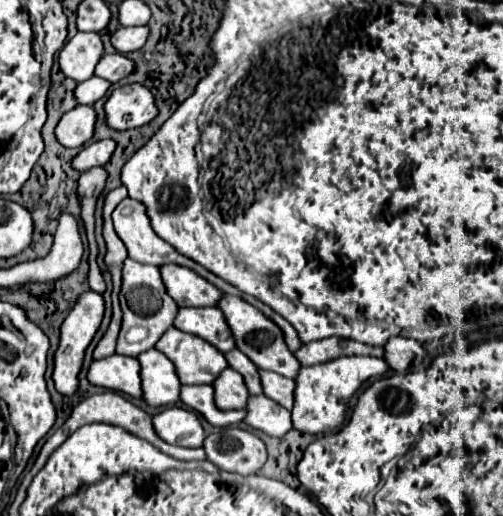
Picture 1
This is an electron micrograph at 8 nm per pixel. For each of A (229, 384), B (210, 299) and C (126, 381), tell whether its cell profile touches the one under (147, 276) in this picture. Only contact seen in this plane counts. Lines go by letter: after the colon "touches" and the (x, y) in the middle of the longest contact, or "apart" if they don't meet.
A: apart
B: touches (166, 289)
C: touches (126, 355)

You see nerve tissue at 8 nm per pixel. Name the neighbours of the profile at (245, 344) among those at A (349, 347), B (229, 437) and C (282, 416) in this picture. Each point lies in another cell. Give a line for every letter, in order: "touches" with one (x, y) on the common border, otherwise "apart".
A: touches (297, 359)
B: apart
C: apart

